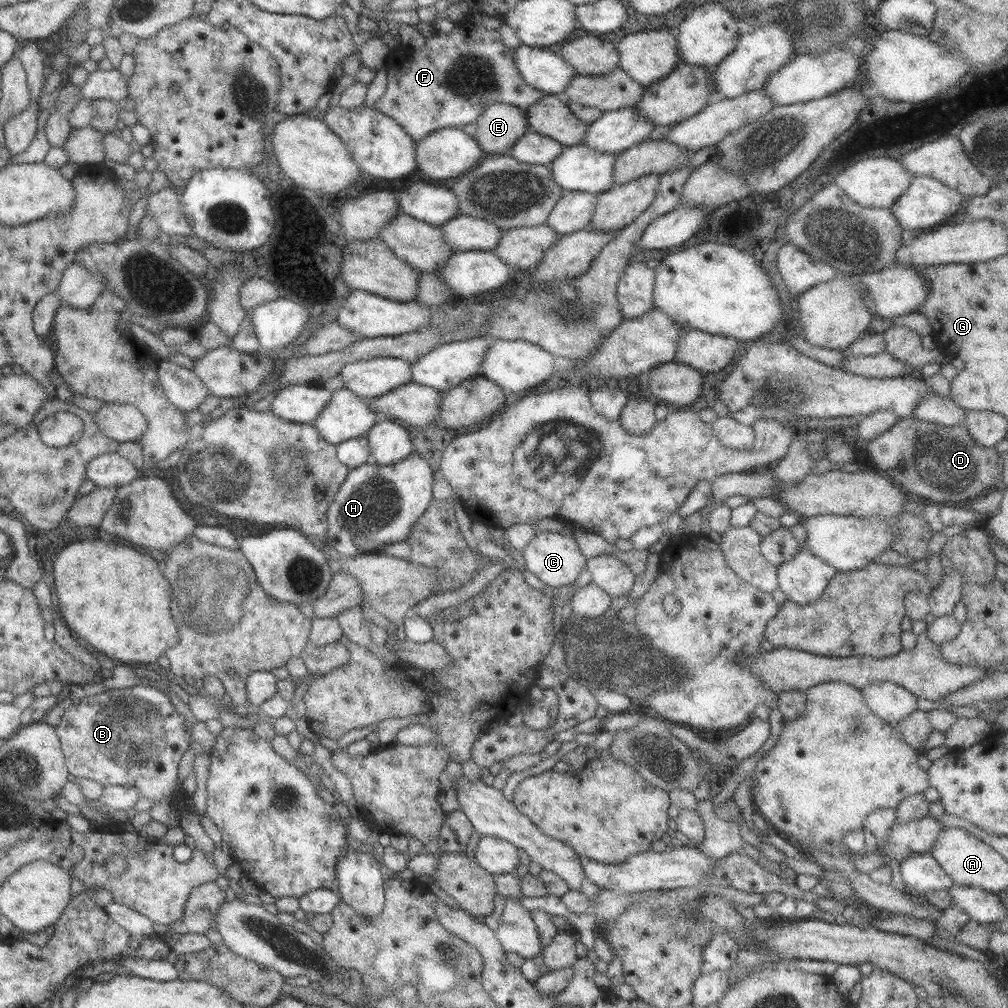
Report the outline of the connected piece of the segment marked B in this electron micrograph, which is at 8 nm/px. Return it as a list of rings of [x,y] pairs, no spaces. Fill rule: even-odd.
[[[137,684],[74,700],[54,730],[69,774],[97,781],[102,787],[135,787],[140,797],[148,798],[152,804],[171,794],[180,818],[190,798],[177,785],[177,764],[192,740],[185,723],[165,693]]]

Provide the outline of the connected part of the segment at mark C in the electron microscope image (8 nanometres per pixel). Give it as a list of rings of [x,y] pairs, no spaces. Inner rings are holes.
[[[542,531],[535,533],[520,550],[526,569],[543,584],[555,591],[559,586],[571,585],[584,570],[586,559],[581,555],[570,534]]]

